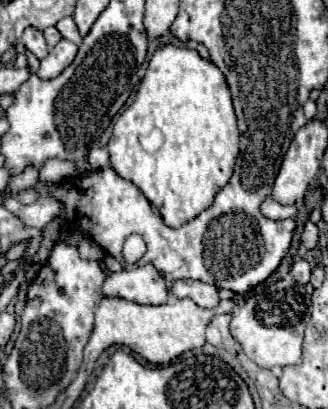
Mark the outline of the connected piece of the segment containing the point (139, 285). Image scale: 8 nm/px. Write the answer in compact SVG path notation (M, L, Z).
M154 265L134 267L130 271L110 273L102 285L102 295L122 297L142 305L162 305L168 301L170 289Z

